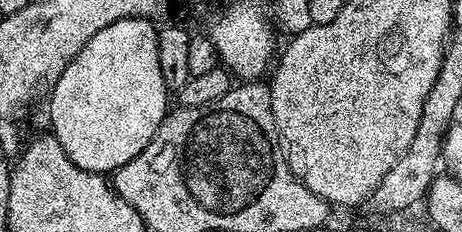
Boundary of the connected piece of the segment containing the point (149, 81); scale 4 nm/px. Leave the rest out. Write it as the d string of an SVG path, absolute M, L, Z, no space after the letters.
M123 19L114 21L102 33L94 33L86 41L84 50L58 77L50 89L48 99L48 119L52 122L51 134L62 145L62 149L78 165L78 169L111 173L119 164L130 161L154 137L156 124L164 120L164 94L166 88L162 81L162 69L156 67L155 26L148 27L149 20Z

